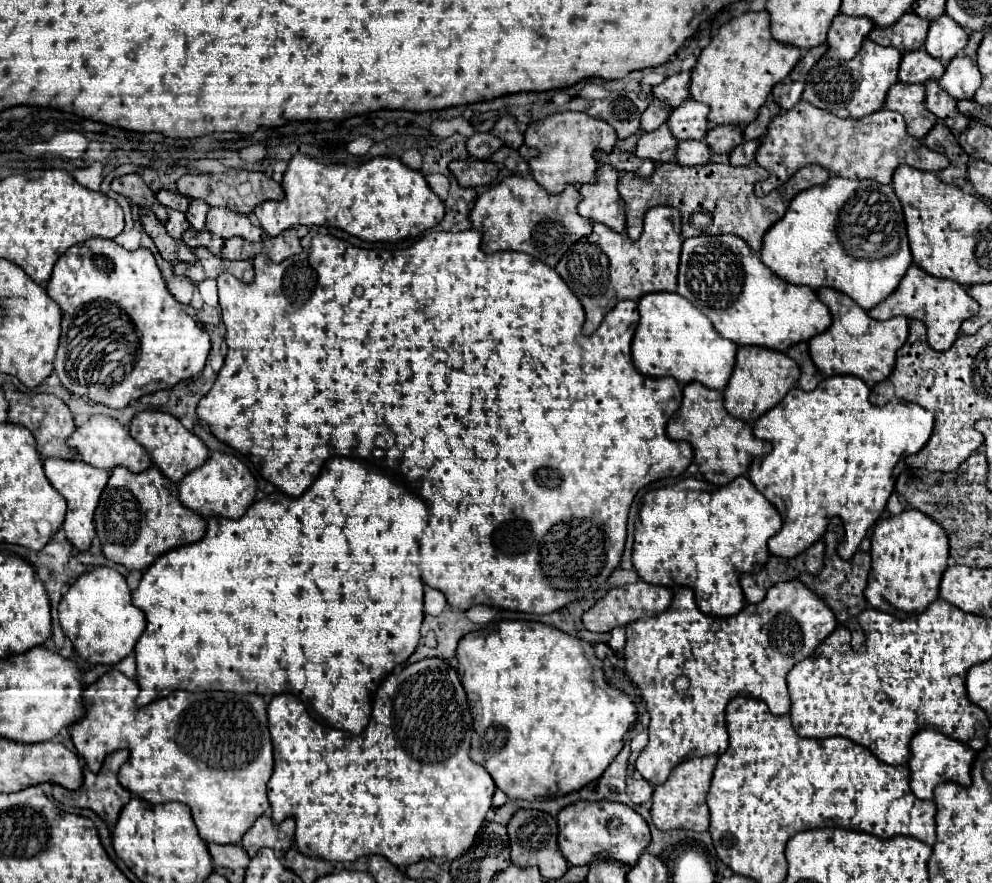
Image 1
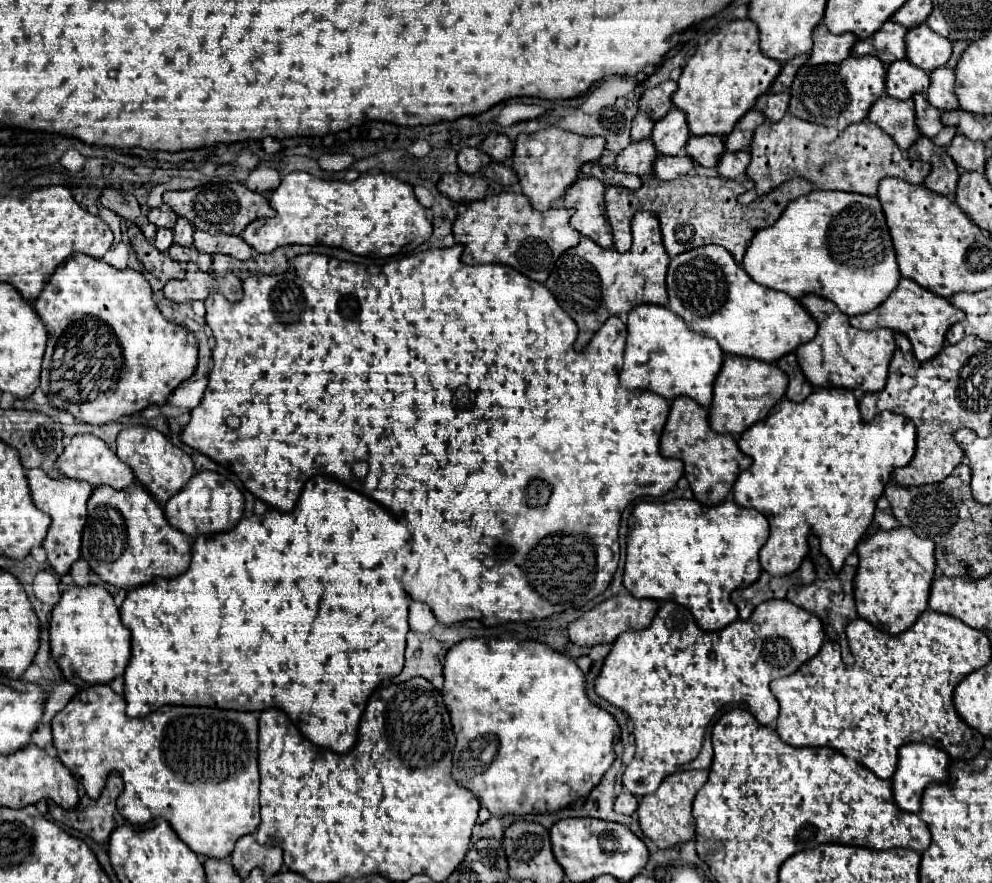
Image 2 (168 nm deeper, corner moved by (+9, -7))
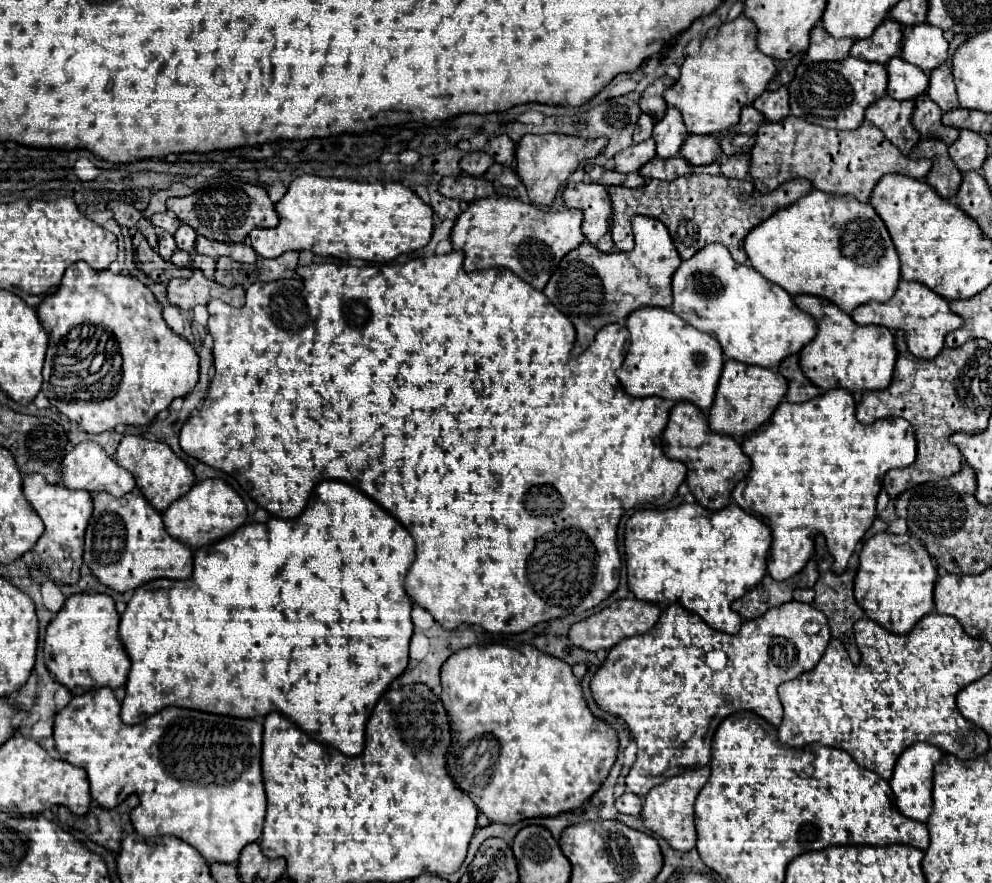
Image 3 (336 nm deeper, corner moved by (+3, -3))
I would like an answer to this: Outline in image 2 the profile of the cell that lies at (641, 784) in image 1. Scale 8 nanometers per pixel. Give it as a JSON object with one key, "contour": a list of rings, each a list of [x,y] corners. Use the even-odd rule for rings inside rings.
{"contour":[[[623,790],[617,800],[615,800],[615,810],[619,814],[627,814],[627,816],[633,816],[635,810],[637,810],[637,798],[633,794],[629,794],[627,790]]]}

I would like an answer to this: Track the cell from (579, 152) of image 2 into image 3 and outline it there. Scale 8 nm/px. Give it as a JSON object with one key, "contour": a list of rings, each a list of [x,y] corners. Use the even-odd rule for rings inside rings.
{"contour":[[[525,134],[517,148],[517,174],[527,188],[529,200],[535,206],[549,206],[557,196],[557,190],[577,170],[577,166],[589,156],[595,158],[607,146],[607,138],[583,140],[565,134]]]}

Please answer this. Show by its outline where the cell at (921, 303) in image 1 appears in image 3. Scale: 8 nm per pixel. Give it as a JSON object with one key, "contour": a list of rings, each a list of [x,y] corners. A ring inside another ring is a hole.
{"contour":[[[907,280],[899,282],[899,288],[891,300],[887,300],[883,304],[881,302],[863,304],[851,312],[851,318],[863,326],[879,324],[879,326],[885,326],[891,330],[905,330],[909,350],[917,358],[925,358],[925,360],[935,358],[941,352],[941,348],[945,346],[945,336],[951,330],[957,330],[963,326],[963,318],[959,314],[951,312],[947,300],[943,300],[939,294],[931,292],[927,286],[923,286],[919,282],[907,282]]]}

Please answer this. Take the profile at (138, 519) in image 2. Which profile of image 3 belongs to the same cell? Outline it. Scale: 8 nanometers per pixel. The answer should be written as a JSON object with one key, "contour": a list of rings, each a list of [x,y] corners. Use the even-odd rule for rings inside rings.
{"contour":[[[139,490],[121,498],[95,492],[93,502],[95,508],[85,532],[83,560],[101,584],[117,592],[127,592],[155,578],[187,580],[193,574],[193,550],[185,542],[169,536],[161,512],[155,512]]]}

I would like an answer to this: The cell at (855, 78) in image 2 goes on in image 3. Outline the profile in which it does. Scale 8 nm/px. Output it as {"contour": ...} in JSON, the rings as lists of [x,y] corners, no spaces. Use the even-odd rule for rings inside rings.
{"contour":[[[847,56],[841,62],[801,64],[789,84],[791,114],[811,124],[835,130],[855,130],[863,124],[865,110],[887,90],[887,70],[883,64],[867,64]]]}

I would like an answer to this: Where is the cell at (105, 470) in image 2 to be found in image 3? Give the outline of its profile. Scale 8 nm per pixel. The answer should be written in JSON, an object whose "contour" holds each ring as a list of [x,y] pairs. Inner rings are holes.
{"contour":[[[87,440],[77,444],[61,462],[61,472],[63,472],[63,484],[73,490],[87,490],[87,492],[109,492],[113,496],[123,496],[131,490],[135,490],[135,478],[131,472],[123,470],[105,450],[101,444]]]}

